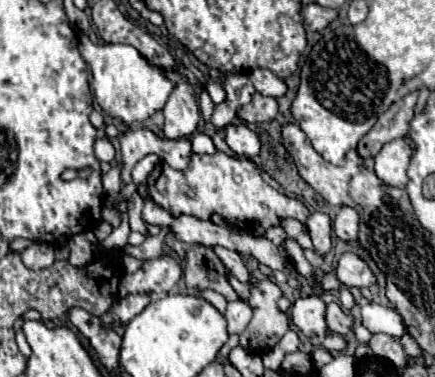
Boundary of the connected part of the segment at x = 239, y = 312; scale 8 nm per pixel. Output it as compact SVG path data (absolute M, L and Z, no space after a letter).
M238 300L238 302L228 304L228 314L224 314L224 316L228 322L228 332L242 332L252 318L252 310L246 302Z

